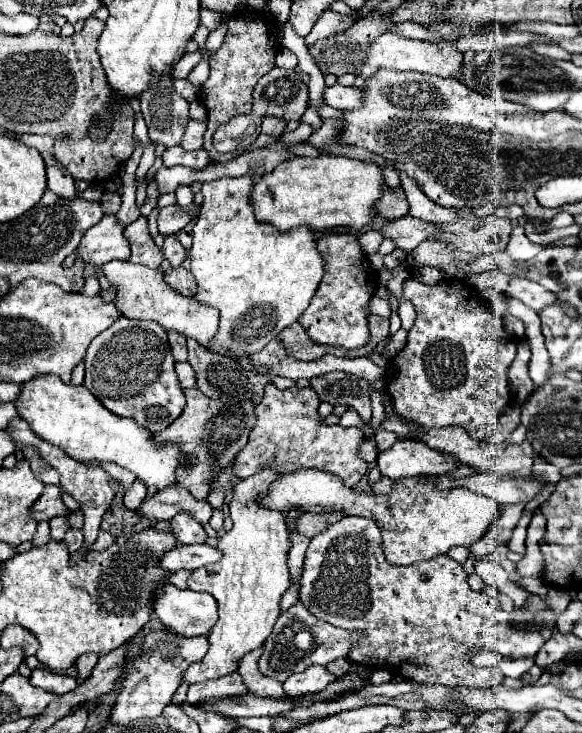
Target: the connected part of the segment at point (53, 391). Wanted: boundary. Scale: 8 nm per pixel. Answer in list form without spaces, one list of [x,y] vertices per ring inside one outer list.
[[[52,374],[32,378],[24,384],[22,394],[16,398],[16,408],[18,408],[20,416],[30,424],[30,428],[40,438],[64,448],[74,460],[78,460],[78,462],[114,462],[114,464],[130,470],[148,488],[164,490],[170,486],[178,486],[178,472],[180,470],[188,472],[188,468],[192,468],[192,460],[188,460],[188,456],[182,452],[180,444],[176,444],[176,442],[158,444],[154,440],[154,434],[148,432],[146,428],[140,428],[132,418],[122,418],[122,416],[108,412],[108,408],[104,408],[82,384],[80,386],[64,384],[60,378],[56,378]]]

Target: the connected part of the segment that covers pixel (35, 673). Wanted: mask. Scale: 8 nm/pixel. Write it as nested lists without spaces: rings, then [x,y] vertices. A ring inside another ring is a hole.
[[[44,666],[34,668],[28,680],[32,686],[38,686],[38,688],[52,692],[52,694],[66,694],[76,688],[76,678],[66,676],[66,674],[56,674]]]

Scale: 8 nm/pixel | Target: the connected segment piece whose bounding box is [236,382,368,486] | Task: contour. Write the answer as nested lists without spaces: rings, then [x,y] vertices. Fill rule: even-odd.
[[[272,382],[264,388],[264,400],[256,406],[256,426],[252,428],[250,440],[244,450],[236,456],[236,474],[248,478],[256,470],[294,470],[294,468],[316,468],[326,470],[344,480],[346,486],[356,486],[366,474],[368,464],[360,458],[358,448],[364,442],[360,428],[326,426],[316,412],[318,396],[312,388],[290,388],[278,390]]]

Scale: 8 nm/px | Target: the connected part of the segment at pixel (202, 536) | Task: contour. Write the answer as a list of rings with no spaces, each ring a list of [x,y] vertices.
[[[178,514],[172,520],[172,534],[180,540],[182,545],[198,544],[198,542],[206,542],[206,532],[200,524],[196,524],[194,518],[190,518],[188,514]]]

